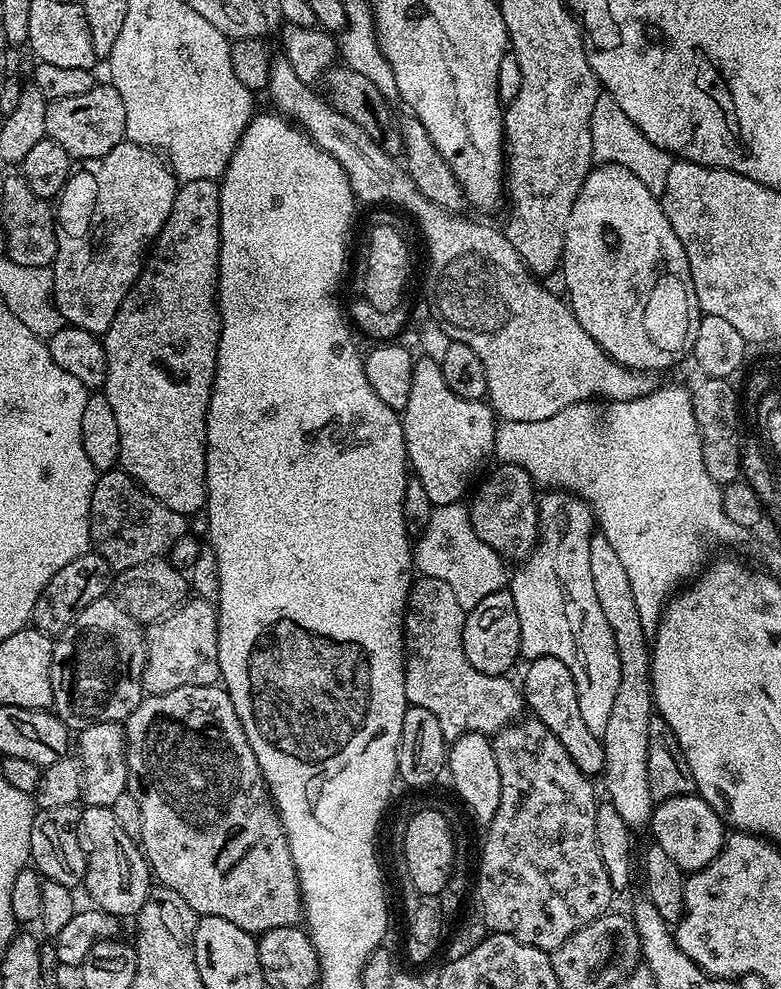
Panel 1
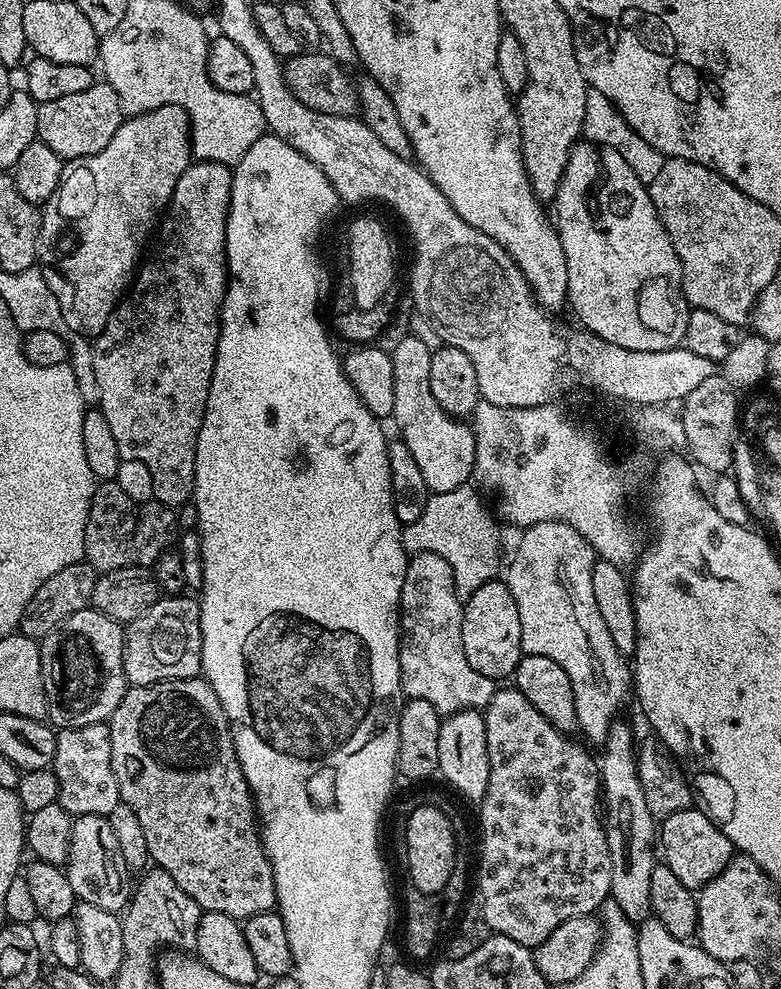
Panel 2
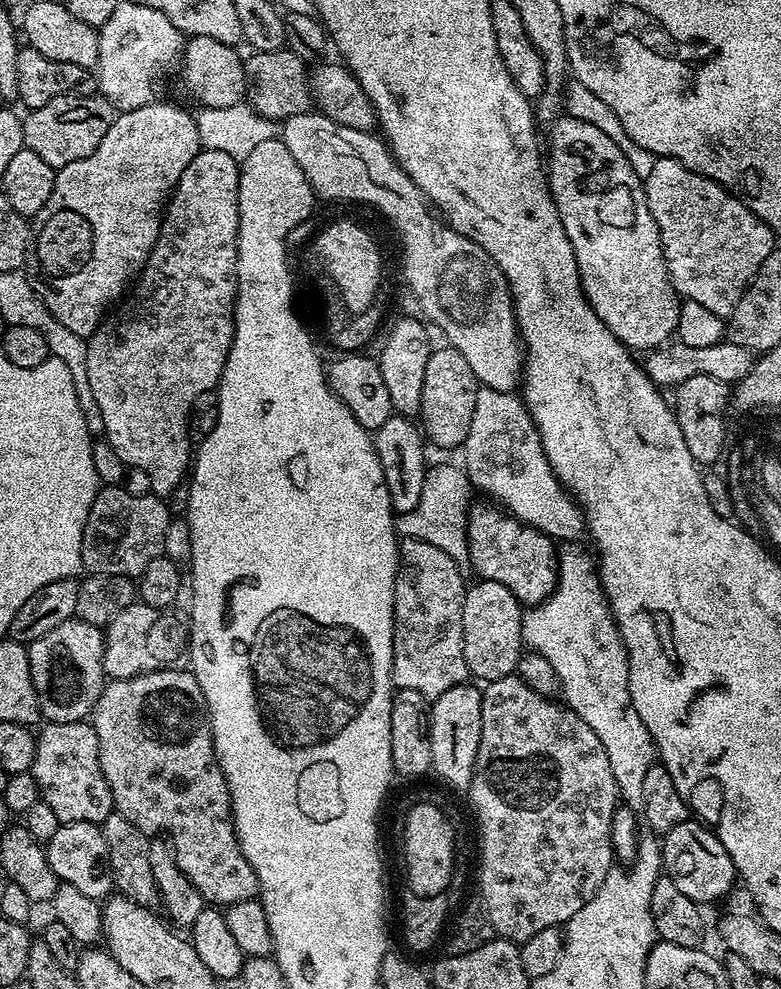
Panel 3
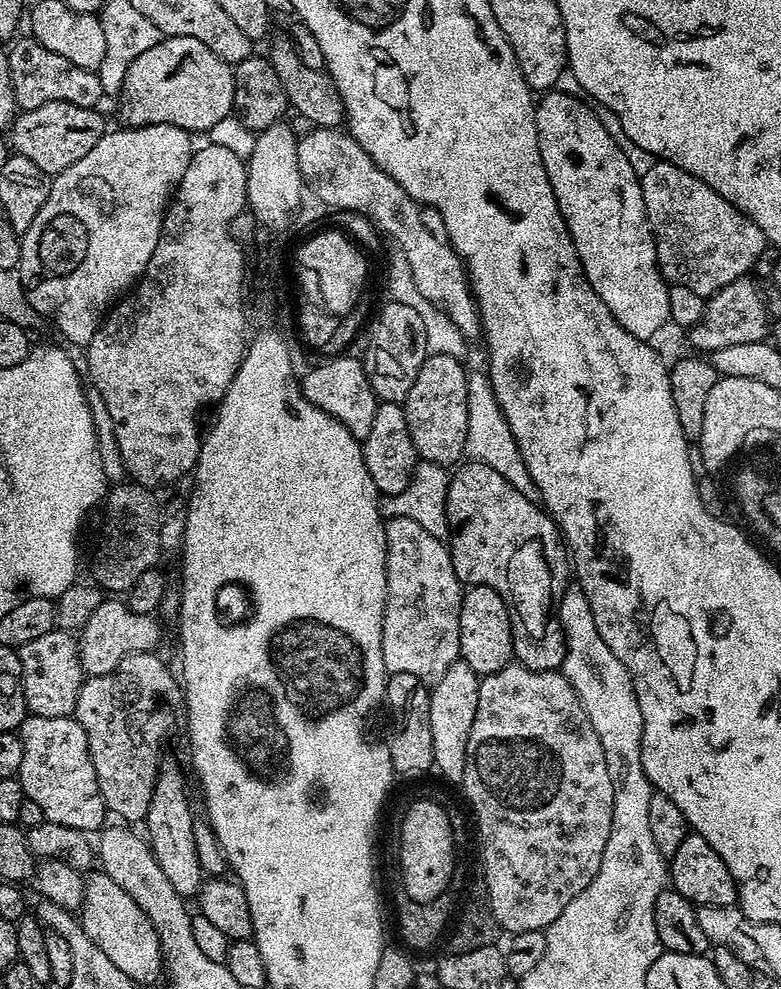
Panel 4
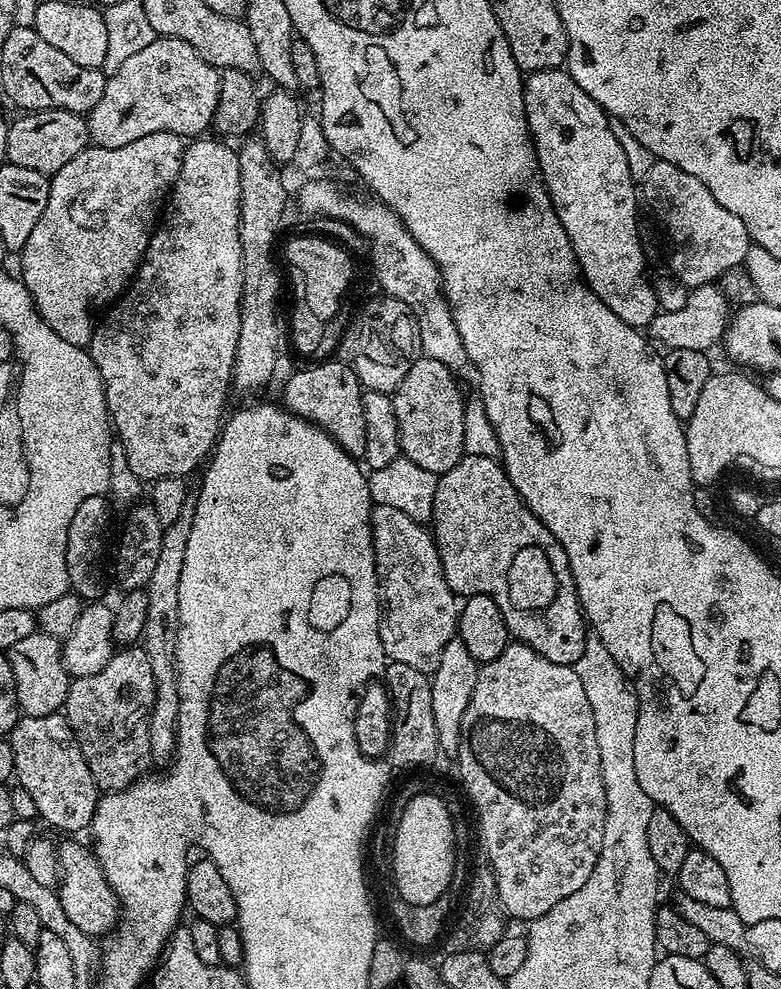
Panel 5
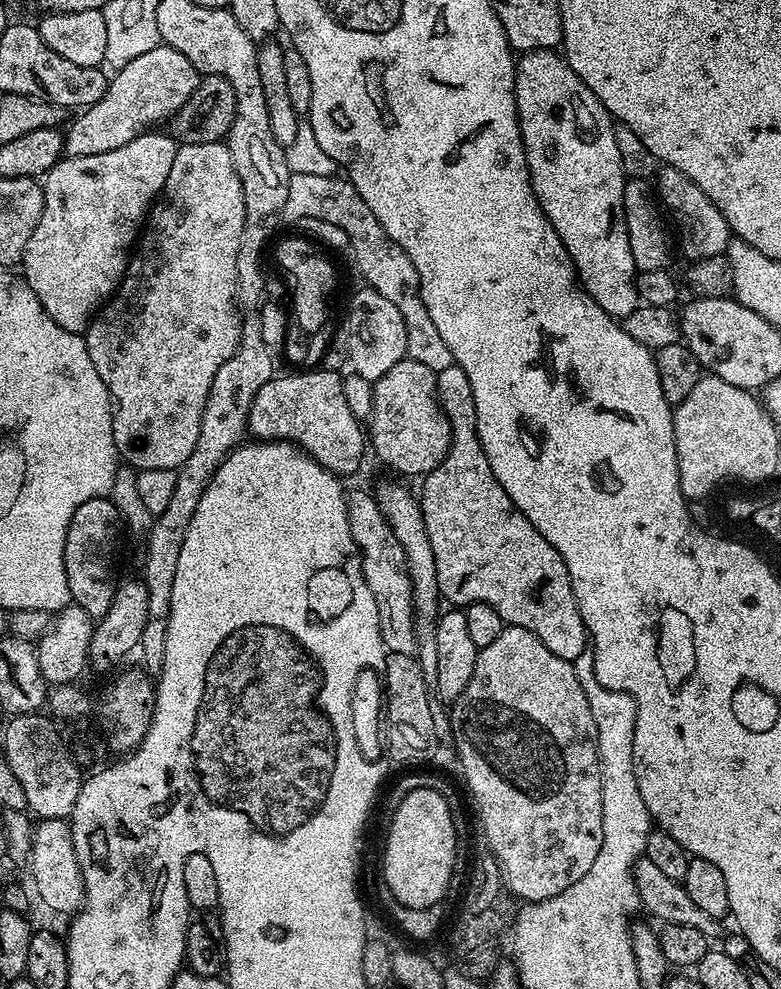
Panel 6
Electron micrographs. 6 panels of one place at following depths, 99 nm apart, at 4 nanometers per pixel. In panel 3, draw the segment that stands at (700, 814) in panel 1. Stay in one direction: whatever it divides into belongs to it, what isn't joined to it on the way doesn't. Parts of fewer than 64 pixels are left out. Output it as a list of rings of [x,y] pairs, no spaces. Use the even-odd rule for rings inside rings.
[[[689,818],[674,830],[663,833],[662,836],[662,868],[663,871],[695,904],[707,906],[715,900],[720,900],[737,883],[736,867],[726,854],[726,846],[716,837],[715,831],[709,825],[696,818]]]

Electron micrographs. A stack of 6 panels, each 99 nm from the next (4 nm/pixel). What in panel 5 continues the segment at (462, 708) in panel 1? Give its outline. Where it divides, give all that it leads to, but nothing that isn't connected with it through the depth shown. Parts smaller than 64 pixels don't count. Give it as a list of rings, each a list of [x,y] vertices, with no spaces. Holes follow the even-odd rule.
[[[375,505],[372,510],[372,545],[376,555],[376,578],[382,619],[380,637],[385,657],[391,662],[402,662],[402,666],[414,666],[414,670],[428,674],[435,668],[446,642],[457,635],[458,597],[450,590],[442,574],[442,562],[436,549],[435,539],[425,525],[420,524],[410,514],[402,514],[395,506]]]

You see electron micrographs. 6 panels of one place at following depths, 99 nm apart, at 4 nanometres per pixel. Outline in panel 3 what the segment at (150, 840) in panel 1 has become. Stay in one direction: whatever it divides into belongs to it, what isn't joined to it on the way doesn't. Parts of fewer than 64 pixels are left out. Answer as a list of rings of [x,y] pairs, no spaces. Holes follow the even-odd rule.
[[[179,667],[163,668],[157,672],[143,672],[134,678],[108,680],[105,683],[90,717],[94,734],[98,734],[98,758],[102,774],[106,778],[106,786],[110,786],[113,809],[134,822],[134,826],[138,826],[145,836],[156,838],[163,834],[166,837],[176,853],[182,874],[194,882],[204,901],[212,906],[246,902],[259,893],[258,878],[250,862],[246,862],[242,846],[238,846],[236,827],[232,821],[232,799],[226,778],[216,763],[208,707],[191,671],[180,671]],[[184,719],[188,719],[184,724],[186,731],[192,732],[196,728],[196,756],[160,756],[158,749],[147,748],[148,740],[158,739],[163,732],[178,731],[180,720]]]

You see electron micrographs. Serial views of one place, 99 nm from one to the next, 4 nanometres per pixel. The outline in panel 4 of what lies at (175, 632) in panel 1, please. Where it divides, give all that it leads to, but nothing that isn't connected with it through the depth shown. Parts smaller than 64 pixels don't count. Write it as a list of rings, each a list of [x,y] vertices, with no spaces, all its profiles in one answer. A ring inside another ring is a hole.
[[[101,599],[98,610],[90,614],[90,622],[84,624],[78,636],[80,661],[85,673],[88,676],[110,674],[110,670],[114,670],[118,662],[122,662],[130,654],[156,652],[160,644],[159,623],[161,621],[155,615],[147,616],[130,610],[123,599]]]

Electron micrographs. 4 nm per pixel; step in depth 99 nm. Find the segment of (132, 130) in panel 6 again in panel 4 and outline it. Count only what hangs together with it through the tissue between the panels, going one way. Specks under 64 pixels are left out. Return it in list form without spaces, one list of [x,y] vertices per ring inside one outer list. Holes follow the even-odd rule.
[[[164,36],[150,50],[142,50],[126,68],[120,99],[121,125],[145,128],[151,124],[178,126],[190,134],[207,134],[222,118],[233,115],[236,74],[206,42],[185,36]]]

